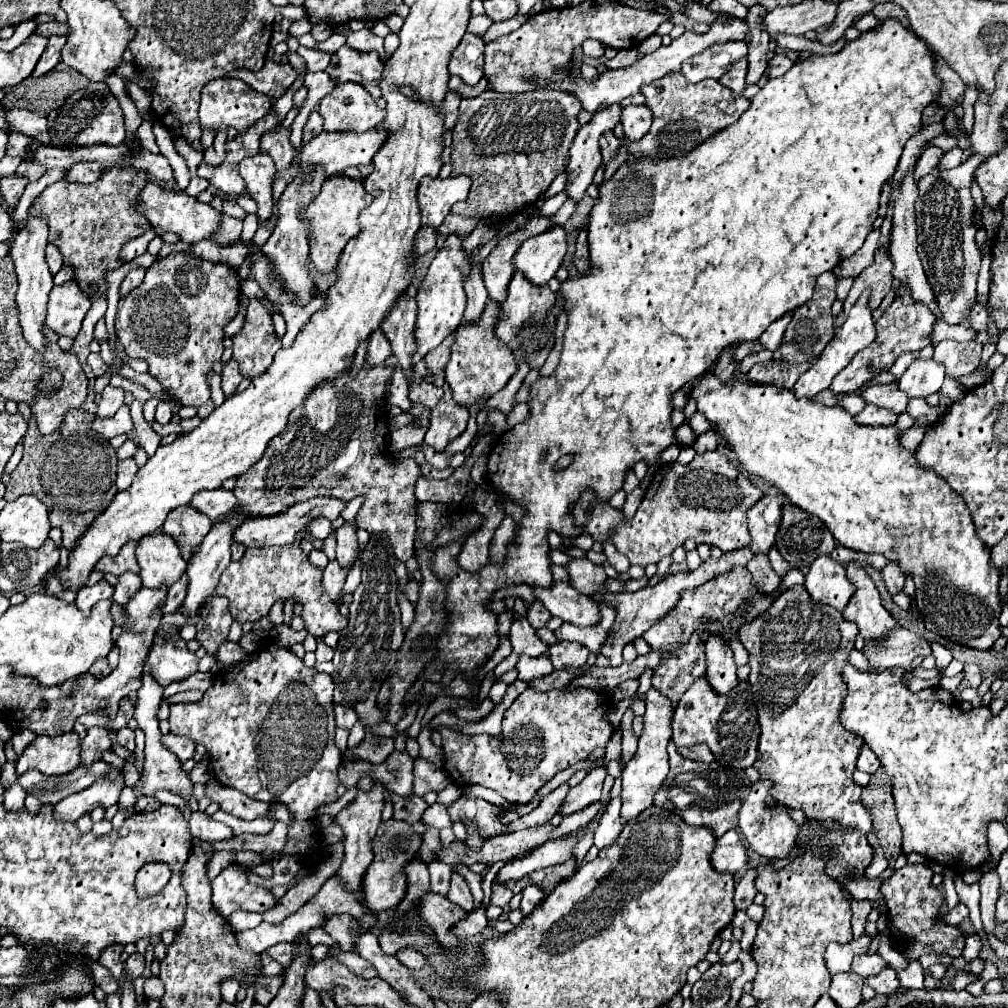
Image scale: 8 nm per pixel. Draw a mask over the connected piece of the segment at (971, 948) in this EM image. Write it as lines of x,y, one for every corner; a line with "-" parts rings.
976,933
966,935
966,947
962,951
962,957
966,959
966,963
972,961
972,959
976,959
980,955
980,949
982,949
982,939

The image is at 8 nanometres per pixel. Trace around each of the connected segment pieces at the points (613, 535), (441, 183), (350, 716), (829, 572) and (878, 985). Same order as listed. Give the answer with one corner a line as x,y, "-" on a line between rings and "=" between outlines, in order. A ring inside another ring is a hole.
706,451
696,455
688,465
678,461
660,465
632,519
626,519
622,509
616,509
610,503
598,503
592,489
584,489
578,501
572,503
572,519
574,525
582,527
584,535
590,535
600,543
612,541
632,565
646,567
670,555
686,539
716,545
722,553
746,547
750,543
746,513
762,499
762,495
764,493
750,483
746,473
724,453
=
446,177
446,179
422,179
418,187
418,203
424,211
424,225
438,227
450,213
450,207
458,201
466,201
470,191
470,179
=
334,705
334,715
336,715
336,725
344,727
344,729
352,729
352,725
358,721
356,711
352,711
350,707
344,707
344,705
=
820,555
806,573
806,591
818,603
826,603
842,611
856,591
846,577
846,567
840,561
834,561
830,555
=
886,967
884,971
880,971
878,975
870,975
868,979
866,979
866,985
870,985
876,993
880,993
880,995
888,995
888,993
894,993
898,987
900,987
900,983
898,983
898,979
896,979
896,971
892,969
892,967

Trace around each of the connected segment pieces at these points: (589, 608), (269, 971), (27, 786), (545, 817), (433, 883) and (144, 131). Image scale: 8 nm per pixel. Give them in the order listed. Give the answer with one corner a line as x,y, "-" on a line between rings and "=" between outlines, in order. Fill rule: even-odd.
550,565
554,583
552,587
532,587
534,595
544,603
544,607
560,617
562,621
574,623
578,627
594,625
600,619
600,609
598,603
594,603
588,595
580,595
570,583
564,567
=
266,951
261,953
261,961
263,965
262,972
265,976
277,976
283,974
283,967
278,962
274,961
=
94,761
90,767
80,765
66,775
52,775
52,777
46,777
40,771
26,771
24,775
16,775
14,763
6,763
2,767
2,785
4,787
20,783
28,795
34,795
40,803
48,803
48,805
54,805
60,799
90,787
92,783
96,783
102,777
108,781
114,781
118,777
124,777
124,773
122,773
122,769
118,769
110,763
104,763
104,761
=
562,783
562,785
556,787
556,789
552,789
552,791
540,801
540,805
538,805
530,815
524,815
524,817
508,823
508,825
506,825
508,831
516,831
516,829
524,829
524,827
534,827
534,825
538,825
538,823
542,823
542,821
544,821
544,823
550,821
550,819
556,815
558,807
564,803
564,797
566,797
568,789
570,789
570,787
568,787
566,783
=
432,861
428,865
428,869
430,869
430,891
446,895
448,879
452,875
452,867
448,867
446,863
440,863
440,861
=
144,121
144,123
140,125
140,129
138,129
138,139
140,139
140,143
142,143
142,147
144,147
146,151
158,153
158,145
156,145
156,139
154,139
154,135
152,135
152,123

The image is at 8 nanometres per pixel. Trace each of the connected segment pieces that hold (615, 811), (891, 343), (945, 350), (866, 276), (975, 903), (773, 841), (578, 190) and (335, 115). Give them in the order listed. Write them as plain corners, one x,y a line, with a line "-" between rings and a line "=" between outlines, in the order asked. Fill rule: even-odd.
620,797
612,799
608,803
608,807
604,809
602,813
602,819
600,819
600,825
594,833
594,845
598,849
604,849
608,845
612,845
616,841
616,837
620,835
622,831
622,819
620,819
=
902,287
900,297
876,321
876,339
864,351
858,351
854,355
854,359
848,363
848,367
834,377
830,391
832,393
852,393
860,385
870,381
874,375
878,375
880,371
890,369
898,355
924,349
930,343
930,333
932,333
934,321
936,321
936,317
932,315
932,311
928,311
928,307
924,307
922,303
912,301
912,297
908,297
908,289
=
940,341
934,347
934,359
944,363
946,375
962,377
978,369
982,345
976,341
958,343
958,341
=
882,245
878,251
876,251
876,257
874,257
874,263
864,269
856,279
854,279
854,285
844,301
844,307
842,307
842,313
836,317
836,327
840,327
840,323
844,321
844,317
848,315
850,307
858,301
858,297
862,295
862,291
866,287
872,287
872,293
870,293
870,305
872,309
876,309
880,305
880,301
888,295
888,291
892,289
892,281
894,281
894,275
892,275
892,257
888,255
888,245
=
959,875
955,877
954,883
956,892
960,900
969,909
969,918
972,921
975,929
982,932
983,923
981,920
981,912
980,912
981,893
979,882
968,885
963,881
962,877
=
768,781
752,783
750,795
748,799
744,799
742,809
740,809
738,831
756,855
768,857
768,859
784,859
796,847
800,825
790,817
790,807
786,807
784,803
776,803
772,807
766,805
766,799
770,797
770,789
772,789
772,783
=
608,105
604,109
598,109
594,117
580,127
572,143
570,165
566,167
568,173
566,191
570,199
580,201
584,191
592,183
596,169
602,165
602,153
598,141
606,131
612,131
620,123
620,115
622,115
620,105
=
338,83
318,105
318,113
324,117
324,131
354,131
364,133
376,127
384,119
384,109
376,105
372,95
356,83

